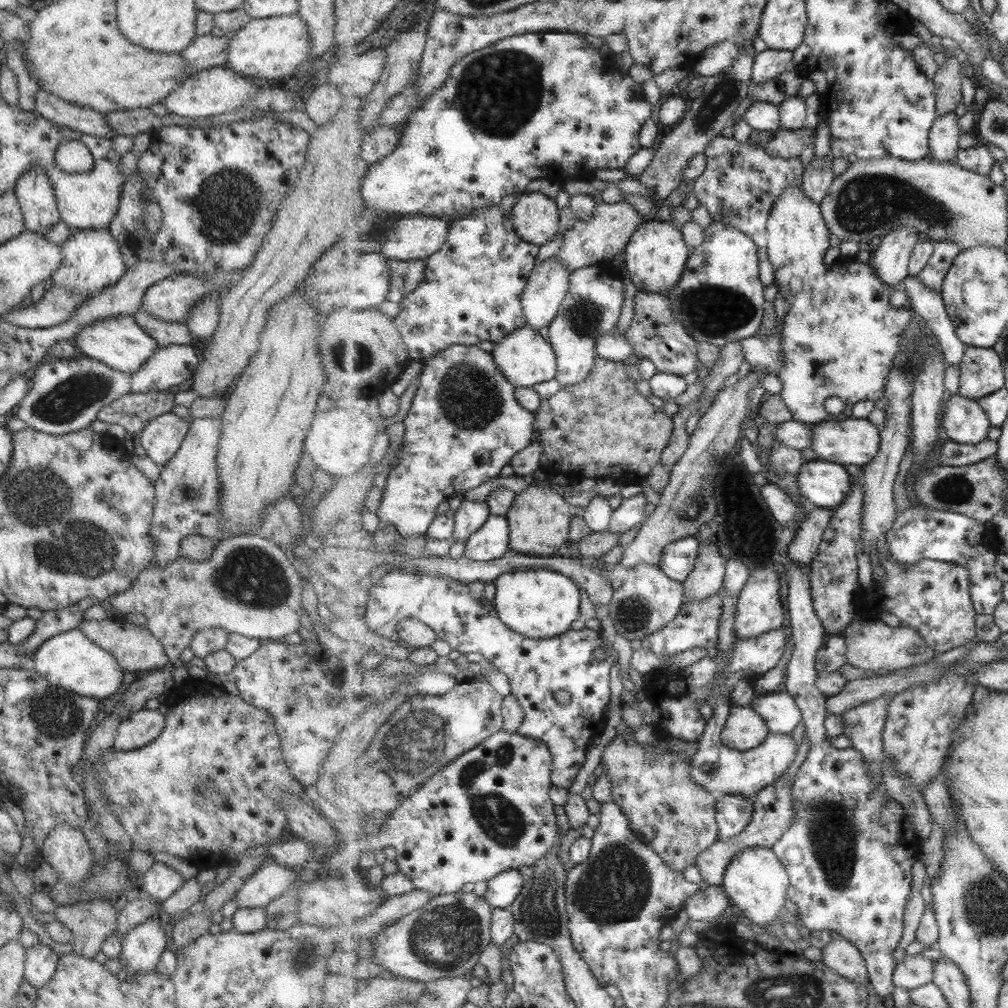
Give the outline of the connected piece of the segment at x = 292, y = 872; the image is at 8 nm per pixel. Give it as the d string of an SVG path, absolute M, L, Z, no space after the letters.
M266 861L236 890L234 898L237 900L237 909L243 907L263 909L271 899L277 898L289 889L298 876L299 872L295 868Z

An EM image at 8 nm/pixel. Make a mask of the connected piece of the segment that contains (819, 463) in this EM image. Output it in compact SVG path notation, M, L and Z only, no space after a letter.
M819 458L801 466L797 481L805 501L812 507L835 510L853 492L852 475L845 466Z

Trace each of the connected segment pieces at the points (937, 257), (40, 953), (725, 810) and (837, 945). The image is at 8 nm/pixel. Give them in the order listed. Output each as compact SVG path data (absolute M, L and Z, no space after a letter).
M943 240L943 242L934 242L934 253L927 266L917 277L931 287L933 291L943 294L945 277L952 270L952 266L956 262L956 258L961 254L963 248L951 240Z
M38 942L25 949L24 979L35 988L45 985L55 972L58 956L47 945Z
M717 795L716 819L720 825L720 838L741 834L754 816L754 802L741 795Z
M835 936L821 953L823 962L841 976L865 987L872 986L865 957L851 941Z

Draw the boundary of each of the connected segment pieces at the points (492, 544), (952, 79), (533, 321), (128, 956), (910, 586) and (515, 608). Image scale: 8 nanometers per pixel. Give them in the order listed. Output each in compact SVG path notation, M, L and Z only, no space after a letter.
M506 516L489 517L484 528L473 534L465 546L468 558L488 562L502 558L510 549L510 525Z
M946 54L947 60L943 67L933 78L936 85L938 117L952 113L960 113L963 104L963 92L961 92L961 80L968 70L967 65L959 64L959 60Z
M551 257L538 264L521 297L528 325L537 331L549 327L564 306L570 286L572 272L561 260Z
M147 918L124 934L119 961L121 964L126 963L132 974L145 974L156 968L163 949L167 947L160 922L155 918Z
M878 554L878 559L886 576L883 581L874 582L870 593L861 586L855 603L858 615L867 615L871 621L877 621L879 614L884 612L893 614L900 619L900 625L917 628L917 632L925 636L925 640L932 645L935 652L941 654L959 648L976 638L977 612L971 592L974 582L968 569L937 560L921 560L916 566L904 568L889 554Z
M526 569L525 571L509 572L501 575L493 582L496 587L496 596L493 600L495 609L505 624L513 631L532 639L552 639L571 631L571 624L581 619L581 590L572 577L552 569Z

